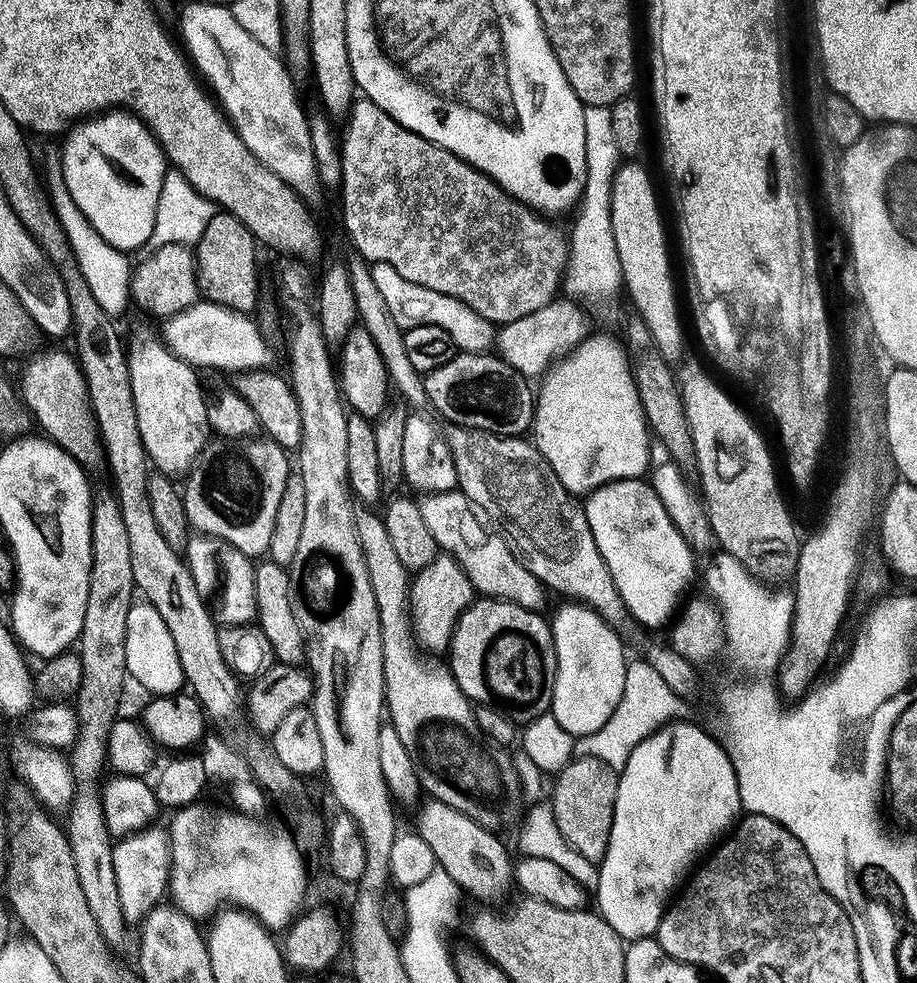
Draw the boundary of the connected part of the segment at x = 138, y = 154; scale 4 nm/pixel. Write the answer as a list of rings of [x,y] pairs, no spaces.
[[[109,110],[97,114],[68,129],[64,140],[64,153],[58,167],[64,173],[64,181],[70,190],[70,198],[86,214],[90,226],[110,242],[118,251],[132,254],[135,248],[147,245],[152,239],[154,220],[158,210],[158,194],[162,194],[162,182],[166,171],[166,157],[152,131],[139,116],[127,110]]]

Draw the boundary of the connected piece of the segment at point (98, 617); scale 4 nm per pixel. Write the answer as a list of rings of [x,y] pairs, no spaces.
[[[111,491],[108,492],[99,492],[95,493],[94,499],[92,501],[92,573],[90,574],[90,594],[88,595],[88,605],[86,606],[86,618],[84,619],[84,629],[80,631],[80,638],[78,641],[78,653],[82,660],[82,666],[84,667],[84,680],[80,684],[80,689],[78,693],[78,700],[80,700],[80,705],[75,705],[75,711],[79,716],[79,729],[78,735],[76,736],[74,743],[71,745],[72,754],[70,753],[70,763],[73,774],[73,782],[75,784],[75,796],[72,799],[70,805],[68,816],[68,824],[66,823],[66,831],[68,835],[68,840],[70,844],[70,850],[74,854],[74,866],[78,870],[78,882],[82,882],[82,894],[86,894],[86,903],[90,905],[90,914],[94,917],[94,922],[98,922],[98,930],[102,930],[103,940],[106,941],[109,948],[114,952],[119,952],[122,949],[127,940],[128,940],[128,921],[125,916],[122,914],[122,902],[118,899],[118,884],[114,878],[114,862],[112,861],[112,850],[114,847],[113,837],[108,834],[108,827],[104,821],[104,807],[100,801],[100,794],[102,791],[102,775],[100,776],[100,771],[105,770],[106,761],[108,758],[106,741],[108,739],[108,732],[111,730],[111,726],[114,720],[117,719],[118,713],[116,711],[116,701],[115,699],[109,698],[109,700],[104,700],[101,704],[92,704],[92,700],[100,700],[104,696],[104,692],[111,690],[119,689],[120,685],[124,683],[124,677],[128,675],[128,667],[126,666],[126,618],[130,614],[134,603],[134,585],[132,582],[132,571],[130,570],[130,538],[126,535],[126,522],[122,522],[122,510],[120,509],[120,503],[116,501],[115,495]]]

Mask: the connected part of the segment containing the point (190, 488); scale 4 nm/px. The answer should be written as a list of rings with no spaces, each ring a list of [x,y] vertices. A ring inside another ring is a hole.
[[[270,438],[260,439],[224,440],[205,447],[190,469],[188,485],[182,488],[189,525],[212,536],[208,538],[233,544],[249,558],[267,553],[282,486],[290,475],[289,453]]]

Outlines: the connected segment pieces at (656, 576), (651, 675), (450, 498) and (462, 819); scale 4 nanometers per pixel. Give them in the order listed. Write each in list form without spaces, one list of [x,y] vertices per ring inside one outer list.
[[[644,478],[611,480],[601,488],[587,493],[584,513],[590,522],[594,542],[614,578],[614,586],[632,619],[641,629],[660,628],[668,619],[671,621],[681,607],[680,599],[683,598],[684,591],[691,586],[692,579],[696,576],[697,557],[692,547],[684,540],[683,534],[676,529],[649,481]]]
[[[647,659],[631,661],[626,670],[626,682],[622,686],[622,698],[618,706],[614,706],[614,714],[610,714],[610,718],[606,718],[598,730],[587,732],[575,741],[575,755],[598,758],[614,770],[623,770],[630,754],[643,740],[681,715],[680,706],[682,700],[675,696],[670,686],[666,686],[666,682],[662,682],[662,674],[658,674]]]
[[[452,489],[448,492],[425,493],[422,498],[418,502],[419,509],[437,547],[445,555],[452,556],[459,562],[479,595],[505,600],[532,611],[542,608],[541,604],[546,595],[543,584],[518,562],[503,536],[482,528],[473,505],[465,498],[463,492]]]
[[[428,798],[420,806],[414,832],[430,846],[437,865],[450,874],[461,893],[469,892],[480,900],[502,899],[504,891],[514,884],[514,860],[508,857],[501,837],[441,800]]]

